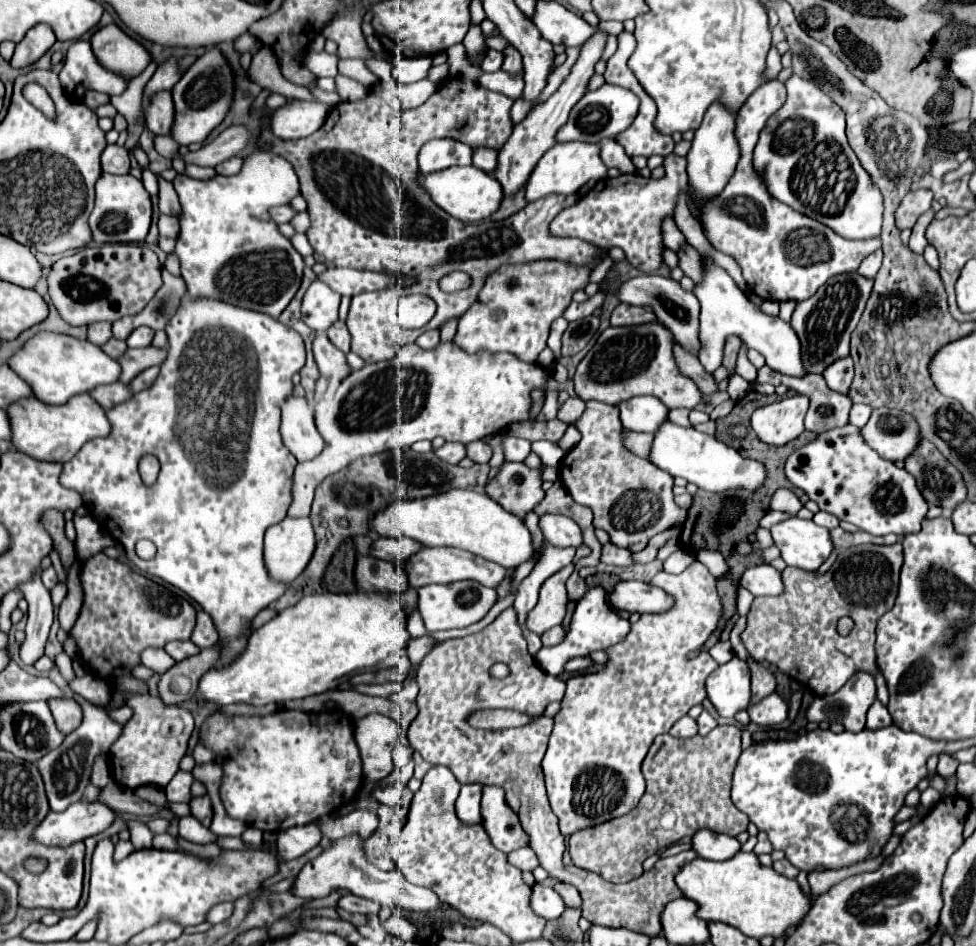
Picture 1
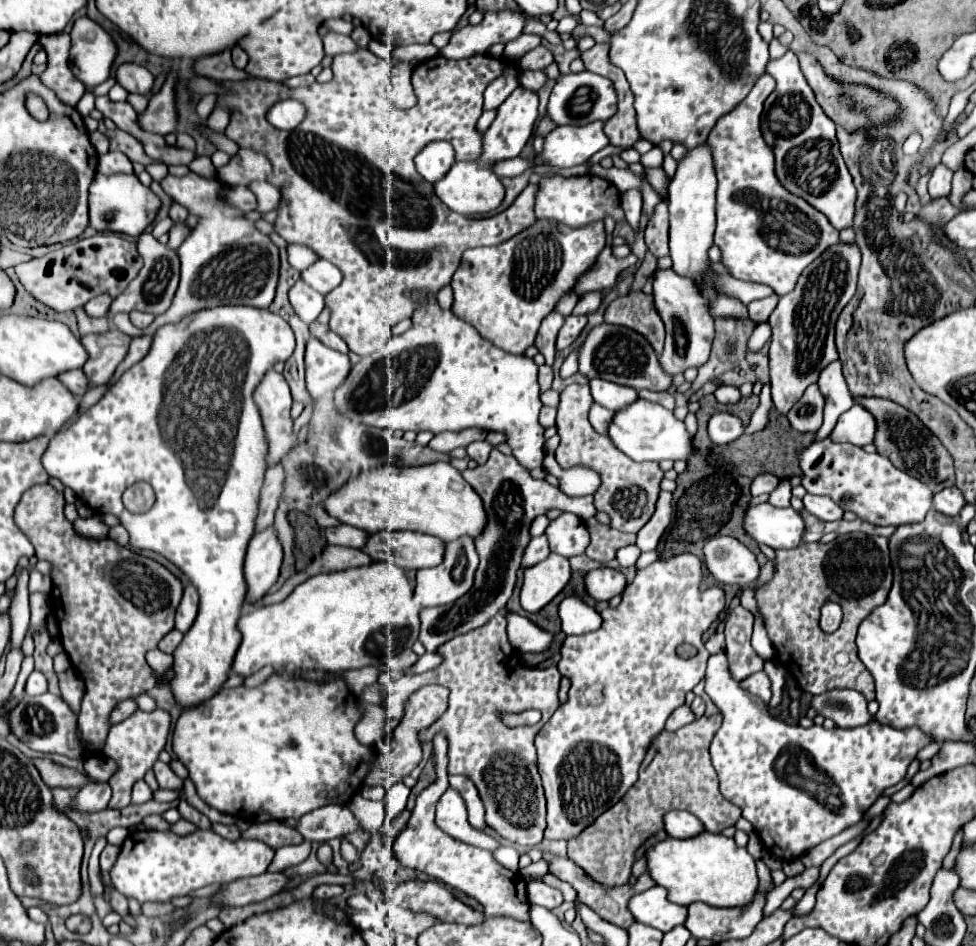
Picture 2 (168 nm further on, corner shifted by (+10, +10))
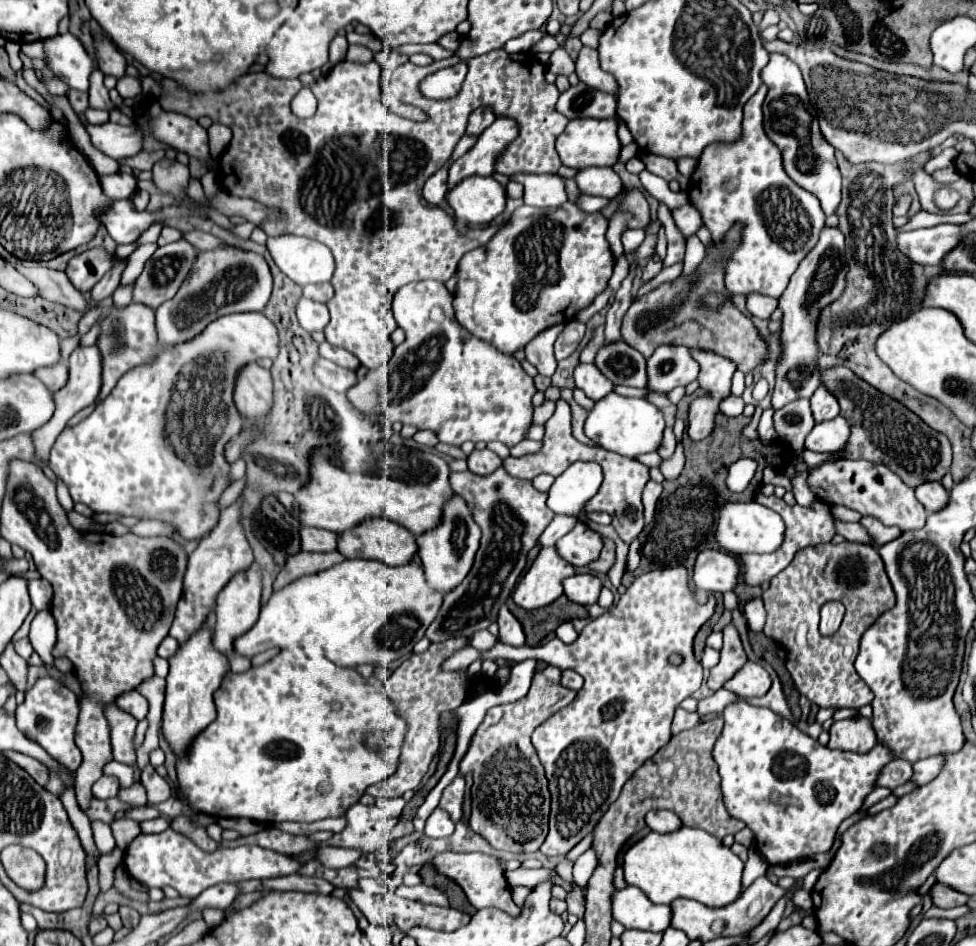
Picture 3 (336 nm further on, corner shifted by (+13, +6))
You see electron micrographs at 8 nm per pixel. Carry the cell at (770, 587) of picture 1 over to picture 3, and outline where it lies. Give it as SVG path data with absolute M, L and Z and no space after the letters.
M706 549L696 559L692 587L694 591L726 593L736 587L738 579L740 579L740 563L732 555L720 549Z

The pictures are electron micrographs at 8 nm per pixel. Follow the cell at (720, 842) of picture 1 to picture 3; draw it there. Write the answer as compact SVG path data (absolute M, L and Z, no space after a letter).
M650 811L646 815L646 823L652 831L658 831L658 833L674 833L682 827L682 819L672 813L672 811Z

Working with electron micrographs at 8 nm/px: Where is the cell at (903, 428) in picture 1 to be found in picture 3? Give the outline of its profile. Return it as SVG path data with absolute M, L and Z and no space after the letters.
M844 417L830 419L826 423L816 423L806 437L806 449L810 451L840 451L850 437L850 423Z

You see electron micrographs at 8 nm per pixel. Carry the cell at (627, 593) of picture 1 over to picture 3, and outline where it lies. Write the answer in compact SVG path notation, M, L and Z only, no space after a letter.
M594 573L572 575L572 577L564 579L562 585L564 585L564 595L578 605L598 603L598 597L602 591L602 581Z

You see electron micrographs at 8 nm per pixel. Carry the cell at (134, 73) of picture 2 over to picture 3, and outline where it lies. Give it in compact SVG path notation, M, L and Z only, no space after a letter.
M100 39L96 41L96 49L98 49L98 67L104 75L112 75L116 79L122 79L126 75L126 59L124 55L112 47L110 41Z

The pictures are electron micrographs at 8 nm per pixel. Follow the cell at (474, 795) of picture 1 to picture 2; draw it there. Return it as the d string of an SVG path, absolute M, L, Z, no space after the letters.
M447 789L443 793L443 797L437 803L437 817L435 823L441 831L449 833L453 839L471 843L475 847L493 851L499 847L499 843L495 839L491 839L485 833L479 833L477 829L473 829L465 817L465 803L461 801L461 795L455 789Z

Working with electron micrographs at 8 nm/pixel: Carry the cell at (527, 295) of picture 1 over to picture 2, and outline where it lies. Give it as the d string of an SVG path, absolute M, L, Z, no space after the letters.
M537 219L533 225L495 247L467 249L451 279L455 293L453 313L473 325L479 335L507 353L521 355L535 343L541 321L557 301L575 287L605 247L603 221L583 227L565 227Z

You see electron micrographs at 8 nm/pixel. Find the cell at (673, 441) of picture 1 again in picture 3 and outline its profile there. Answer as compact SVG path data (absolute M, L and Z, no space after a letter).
M610 393L604 399L596 401L594 409L590 411L590 415L586 419L584 433L600 447L614 451L618 455L636 459L638 455L658 451L658 447L662 445L664 427L666 427L666 423L664 423L662 411L656 405L652 405L650 401Z

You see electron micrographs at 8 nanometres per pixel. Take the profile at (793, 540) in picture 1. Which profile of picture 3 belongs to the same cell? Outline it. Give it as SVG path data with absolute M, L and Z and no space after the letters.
M726 503L720 511L720 521L718 521L718 531L716 531L716 539L720 543L722 549L726 549L728 553L736 553L736 555L746 555L746 553L774 553L782 543L784 543L784 531L786 525L782 521L782 517L756 503Z

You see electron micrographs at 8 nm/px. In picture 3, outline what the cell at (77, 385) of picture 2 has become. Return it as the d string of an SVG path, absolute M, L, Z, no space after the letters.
M58 363L52 367L44 367L44 369L36 369L34 373L52 393L56 393L58 389L62 389L68 381L68 365Z

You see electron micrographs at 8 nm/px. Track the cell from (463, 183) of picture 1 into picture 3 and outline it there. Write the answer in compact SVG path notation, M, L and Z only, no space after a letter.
M466 177L446 193L456 219L468 225L486 225L506 207L506 189L494 177Z

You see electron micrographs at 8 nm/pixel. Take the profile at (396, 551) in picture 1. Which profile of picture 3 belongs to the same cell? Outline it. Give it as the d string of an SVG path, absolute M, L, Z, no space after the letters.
M302 527L302 551L334 551L338 547L338 535L326 529L316 527Z

